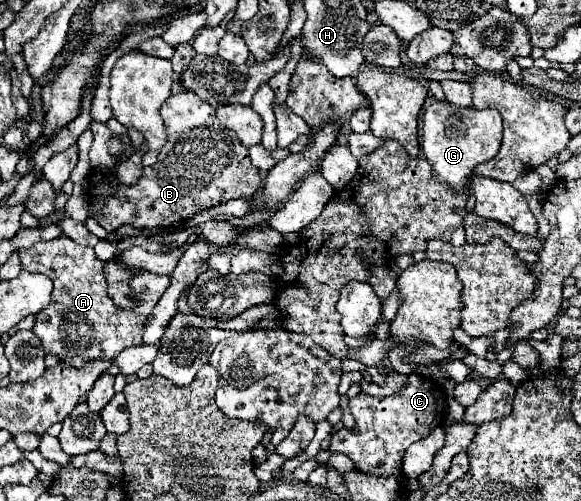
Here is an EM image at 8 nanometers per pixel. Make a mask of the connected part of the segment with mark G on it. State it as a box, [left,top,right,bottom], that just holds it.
[422,100,502,192]

